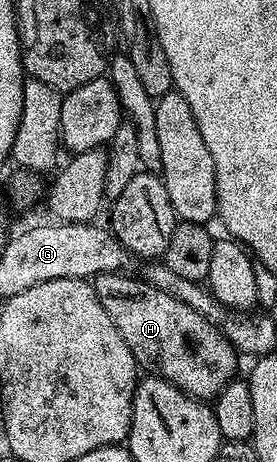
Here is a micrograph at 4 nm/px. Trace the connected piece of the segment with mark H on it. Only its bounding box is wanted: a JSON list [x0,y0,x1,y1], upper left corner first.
[93,273,241,401]

